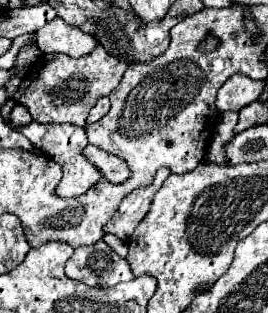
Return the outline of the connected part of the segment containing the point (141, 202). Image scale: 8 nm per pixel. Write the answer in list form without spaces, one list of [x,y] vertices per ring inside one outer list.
[[[162,167],[156,173],[156,177],[154,177],[154,181],[150,185],[146,185],[142,189],[134,189],[130,195],[126,195],[124,201],[120,203],[116,215],[106,223],[104,233],[112,233],[118,239],[128,241],[130,235],[134,233],[134,229],[138,227],[138,223],[146,217],[156,191],[162,187],[162,183],[164,183],[164,179],[168,175],[170,175],[170,171],[166,167]]]

